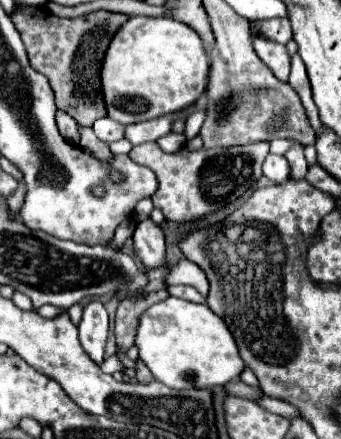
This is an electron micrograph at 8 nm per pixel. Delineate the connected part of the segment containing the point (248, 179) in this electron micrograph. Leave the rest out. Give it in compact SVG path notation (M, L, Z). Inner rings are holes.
M156 142L134 146L128 154L136 164L148 166L158 178L158 190L152 196L154 208L162 210L170 222L194 222L222 210L226 204L238 200L246 190L256 184L262 176L262 162L268 156L268 142L254 142L246 146L230 148L200 148L200 150L178 150L166 154Z

